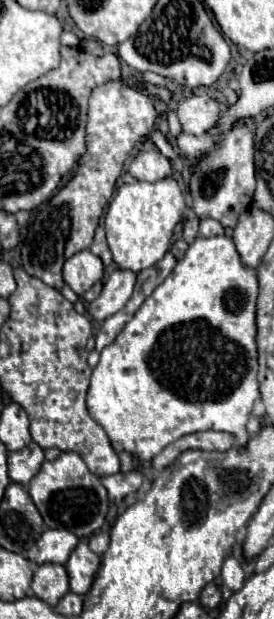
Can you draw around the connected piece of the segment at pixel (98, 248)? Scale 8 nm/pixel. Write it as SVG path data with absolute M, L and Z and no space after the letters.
M102 226L96 228L96 236L94 236L94 242L92 242L90 250L92 250L96 256L100 256L102 264L104 264L106 268L112 264L112 254L110 254L110 250L108 250L106 236L104 236L104 228L102 228Z

